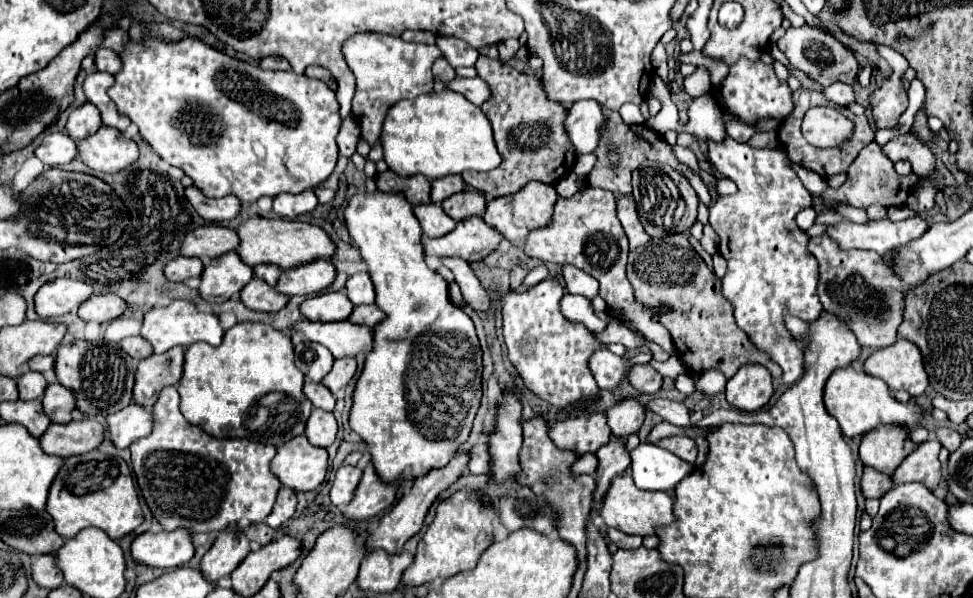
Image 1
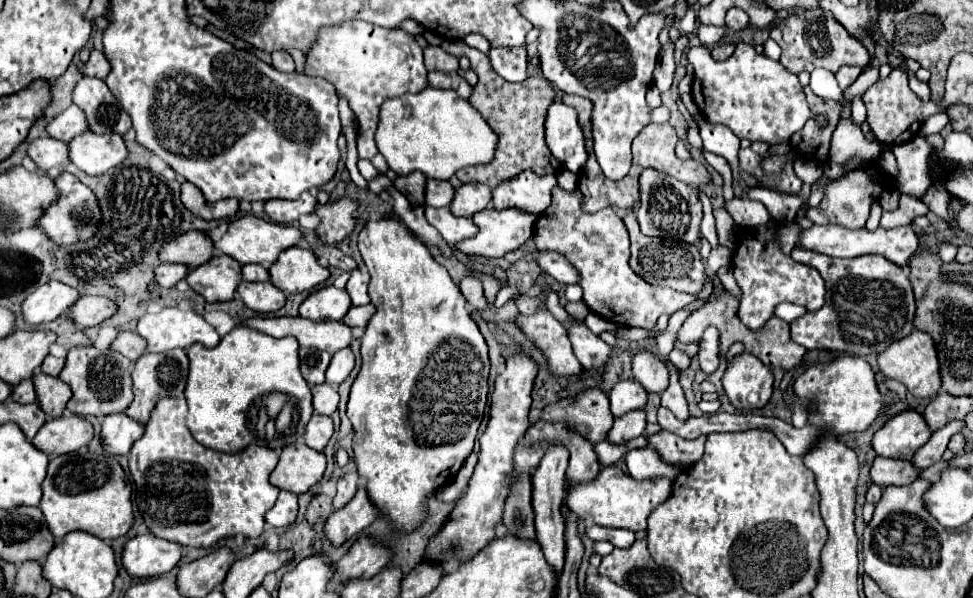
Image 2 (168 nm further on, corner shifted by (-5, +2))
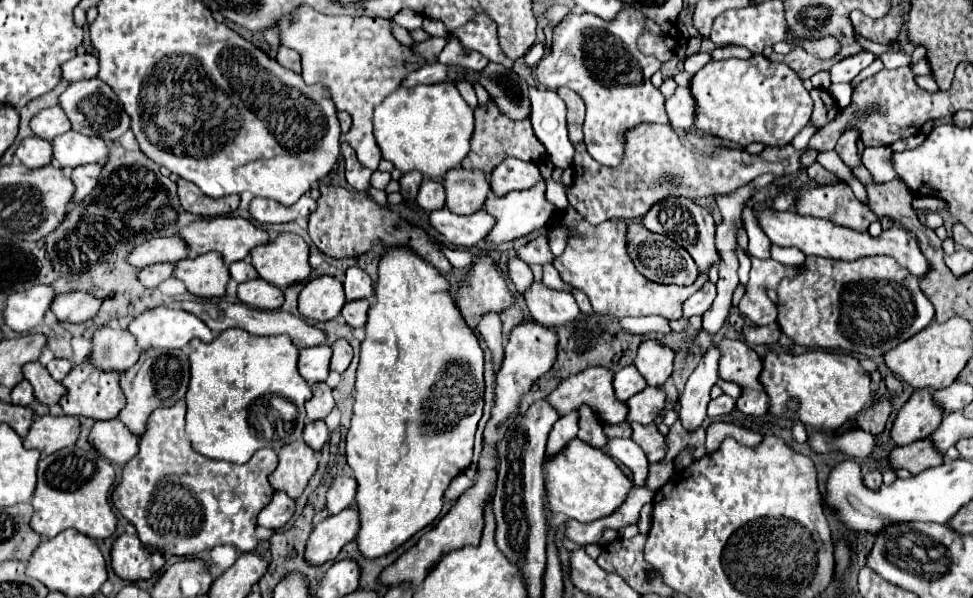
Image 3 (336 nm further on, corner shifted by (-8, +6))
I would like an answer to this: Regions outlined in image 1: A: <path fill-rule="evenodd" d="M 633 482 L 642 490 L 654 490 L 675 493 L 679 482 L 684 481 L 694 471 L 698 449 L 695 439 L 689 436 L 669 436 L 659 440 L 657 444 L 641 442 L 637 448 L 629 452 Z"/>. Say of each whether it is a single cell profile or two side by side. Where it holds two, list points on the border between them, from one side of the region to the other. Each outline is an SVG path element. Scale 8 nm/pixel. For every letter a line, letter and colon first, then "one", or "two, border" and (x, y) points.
A: two, border (657, 445), (664, 447), (693, 465)

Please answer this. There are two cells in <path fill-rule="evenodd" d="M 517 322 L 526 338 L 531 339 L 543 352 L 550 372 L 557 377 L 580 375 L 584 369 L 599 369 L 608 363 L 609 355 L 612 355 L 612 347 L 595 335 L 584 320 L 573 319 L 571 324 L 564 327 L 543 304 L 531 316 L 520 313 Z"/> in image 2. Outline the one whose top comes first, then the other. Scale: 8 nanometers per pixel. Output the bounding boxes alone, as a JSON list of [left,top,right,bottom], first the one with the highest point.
[[517,305,583,377],[566,319,612,370]]

